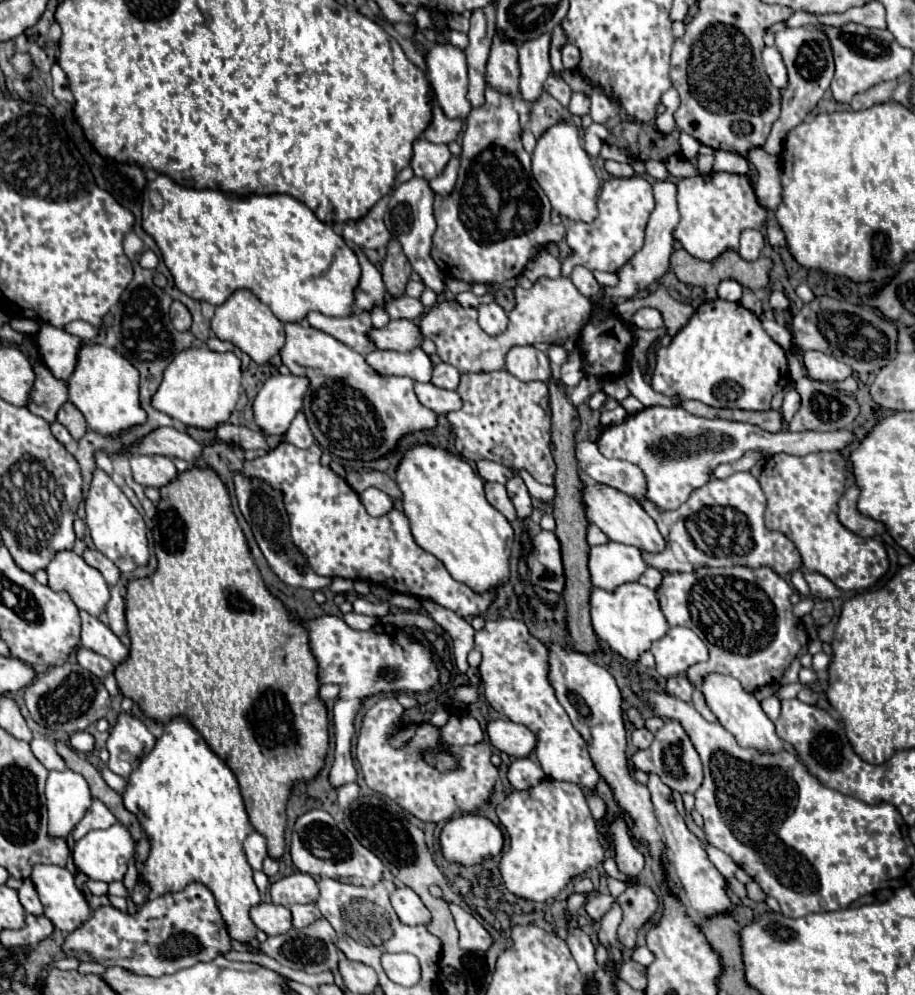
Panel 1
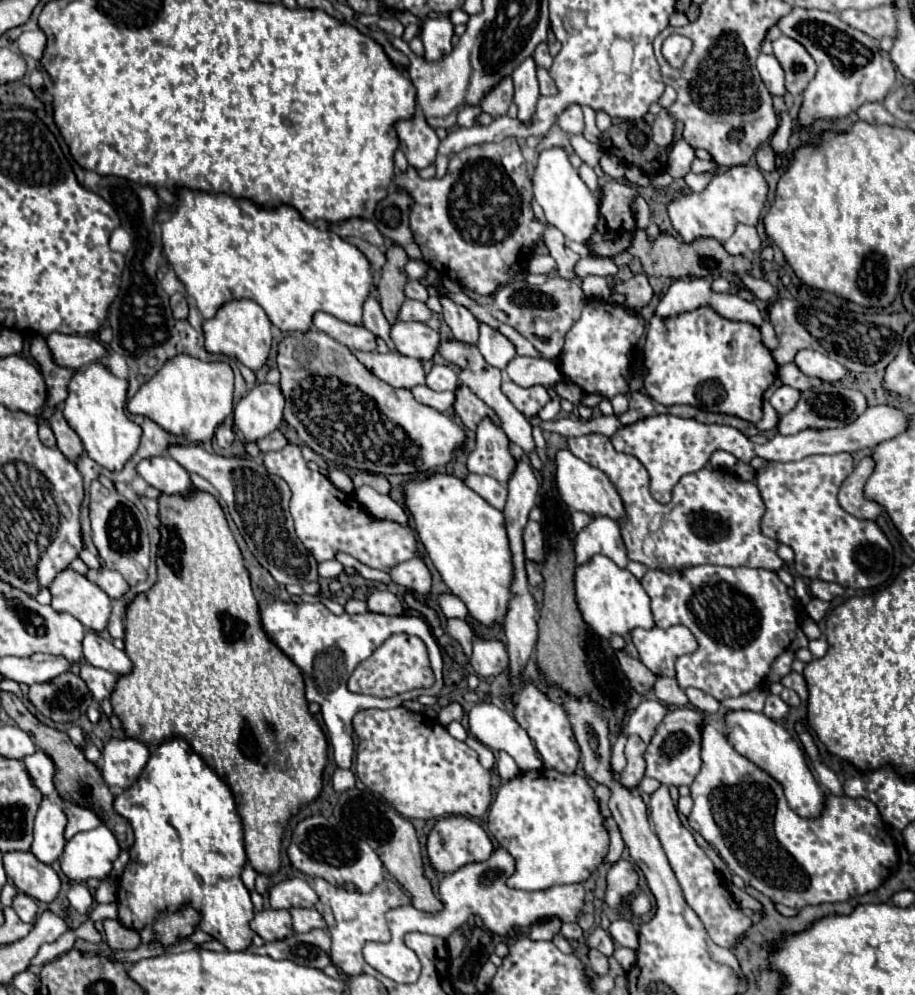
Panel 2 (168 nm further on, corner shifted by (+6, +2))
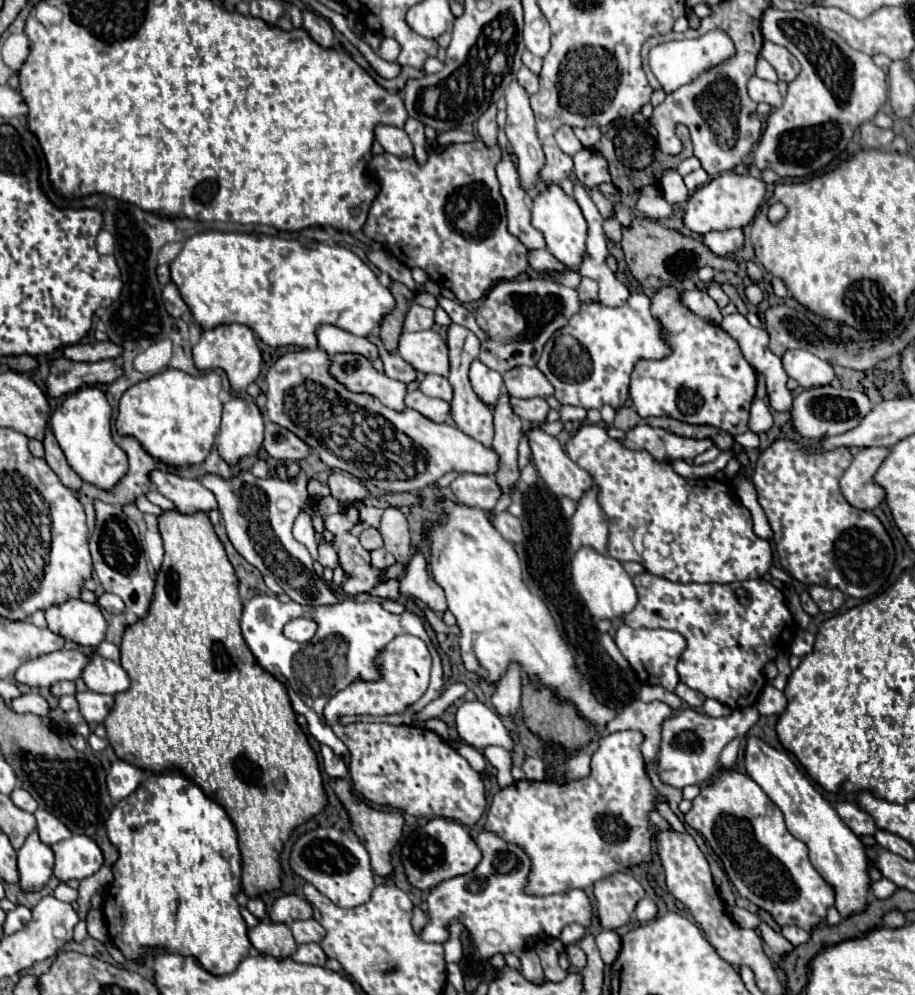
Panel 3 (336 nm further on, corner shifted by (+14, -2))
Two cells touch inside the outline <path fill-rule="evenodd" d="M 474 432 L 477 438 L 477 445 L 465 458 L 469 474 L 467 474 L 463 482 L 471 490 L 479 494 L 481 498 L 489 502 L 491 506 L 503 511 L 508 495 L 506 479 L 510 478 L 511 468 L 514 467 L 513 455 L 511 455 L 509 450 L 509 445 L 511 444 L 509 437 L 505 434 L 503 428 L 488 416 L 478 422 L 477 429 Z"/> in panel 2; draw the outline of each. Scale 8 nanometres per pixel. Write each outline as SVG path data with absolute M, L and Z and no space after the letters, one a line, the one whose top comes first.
M488 416L478 422L474 431L477 442L475 448L465 458L469 473L489 475L506 485L514 467L513 455L509 450L509 437L498 423Z
M475 473L467 474L463 480L465 484L479 494L481 498L489 502L491 506L502 510L507 500L506 485L503 485L499 480L489 475L479 475Z

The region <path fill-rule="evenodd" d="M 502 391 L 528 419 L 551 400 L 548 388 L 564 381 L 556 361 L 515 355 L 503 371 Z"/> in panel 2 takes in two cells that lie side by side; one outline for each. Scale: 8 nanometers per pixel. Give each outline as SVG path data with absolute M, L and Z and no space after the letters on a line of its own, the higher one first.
M515 355L515 358L506 366L503 374L505 378L515 382L521 388L536 385L550 388L565 380L556 361L546 360L543 357Z
M503 378L502 391L511 404L521 411L528 419L543 409L551 400L548 388L545 386L530 386L529 388L521 388L515 382L508 378Z

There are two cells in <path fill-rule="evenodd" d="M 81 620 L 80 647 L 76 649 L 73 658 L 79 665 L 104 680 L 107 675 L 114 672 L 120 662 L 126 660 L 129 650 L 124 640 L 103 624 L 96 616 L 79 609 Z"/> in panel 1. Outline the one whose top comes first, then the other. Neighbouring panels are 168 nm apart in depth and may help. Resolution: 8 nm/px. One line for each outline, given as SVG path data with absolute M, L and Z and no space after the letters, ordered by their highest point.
M79 609L79 617L81 620L80 645L82 647L105 656L114 667L126 660L129 654L128 646L121 644L124 643L124 640L118 638L109 626L85 610Z
M82 646L76 649L76 653L73 654L73 658L76 659L79 665L98 676L100 680L104 680L107 675L114 672L114 665L105 658L105 656L98 654L98 652L93 652L89 648L84 648Z

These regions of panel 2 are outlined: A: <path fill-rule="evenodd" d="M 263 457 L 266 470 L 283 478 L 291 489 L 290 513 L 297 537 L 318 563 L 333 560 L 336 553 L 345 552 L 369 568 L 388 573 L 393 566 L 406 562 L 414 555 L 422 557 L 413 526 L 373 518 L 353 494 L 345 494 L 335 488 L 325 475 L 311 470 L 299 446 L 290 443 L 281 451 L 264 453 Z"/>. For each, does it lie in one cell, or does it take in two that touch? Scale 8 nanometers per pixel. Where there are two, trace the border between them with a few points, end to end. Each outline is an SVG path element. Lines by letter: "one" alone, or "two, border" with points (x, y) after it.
A: one

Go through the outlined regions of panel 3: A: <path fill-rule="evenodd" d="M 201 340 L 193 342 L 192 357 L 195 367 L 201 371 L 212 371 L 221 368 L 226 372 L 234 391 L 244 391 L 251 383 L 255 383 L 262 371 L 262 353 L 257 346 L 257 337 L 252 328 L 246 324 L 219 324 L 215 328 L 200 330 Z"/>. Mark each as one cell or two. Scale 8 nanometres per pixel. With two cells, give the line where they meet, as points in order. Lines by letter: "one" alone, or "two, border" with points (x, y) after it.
A: one

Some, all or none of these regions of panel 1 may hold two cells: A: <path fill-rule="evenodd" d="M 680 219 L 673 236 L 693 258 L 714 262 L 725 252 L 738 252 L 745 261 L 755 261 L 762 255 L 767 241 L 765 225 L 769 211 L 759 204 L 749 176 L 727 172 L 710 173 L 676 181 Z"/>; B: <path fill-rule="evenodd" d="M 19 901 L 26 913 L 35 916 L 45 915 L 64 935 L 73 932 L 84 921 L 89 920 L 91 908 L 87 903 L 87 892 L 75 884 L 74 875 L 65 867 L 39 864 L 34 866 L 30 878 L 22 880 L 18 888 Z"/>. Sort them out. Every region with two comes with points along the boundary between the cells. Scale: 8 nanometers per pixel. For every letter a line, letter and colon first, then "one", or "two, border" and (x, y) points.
A: two, border (762, 230), (759, 228), (745, 228), (739, 236), (738, 251)
B: two, border (29, 878), (33, 880), (43, 908), (43, 914)

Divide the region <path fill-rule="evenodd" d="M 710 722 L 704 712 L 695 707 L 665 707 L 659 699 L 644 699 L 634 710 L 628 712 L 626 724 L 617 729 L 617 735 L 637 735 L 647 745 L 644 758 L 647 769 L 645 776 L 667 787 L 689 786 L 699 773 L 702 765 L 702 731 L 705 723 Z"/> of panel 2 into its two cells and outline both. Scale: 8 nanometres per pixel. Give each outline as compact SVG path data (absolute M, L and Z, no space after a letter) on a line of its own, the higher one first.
M644 699L634 710L628 712L626 724L617 729L617 735L637 735L646 745L651 743L658 726L668 713L669 707L663 706L659 699Z
M695 707L669 708L655 735L653 735L651 743L647 745L646 752L644 752L647 766L645 776L653 778L659 781L660 785L667 787L690 787L702 765L702 731L703 726L708 722L710 720L707 715Z

